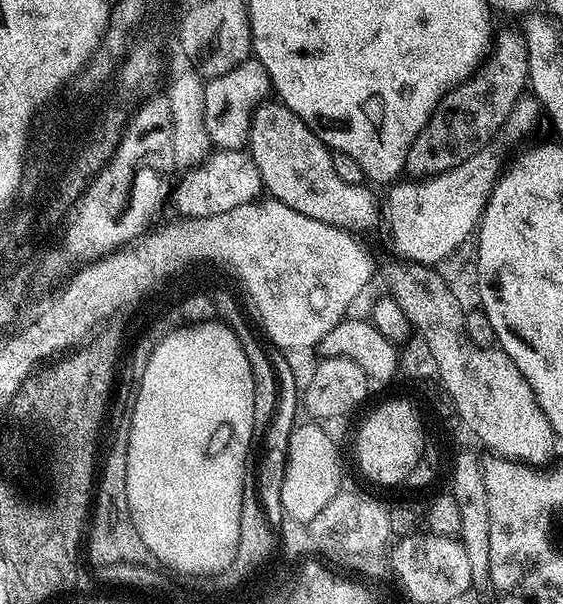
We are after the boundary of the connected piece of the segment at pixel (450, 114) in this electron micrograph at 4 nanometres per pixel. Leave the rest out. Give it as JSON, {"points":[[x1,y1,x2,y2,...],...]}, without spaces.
{"points":[[515,29,503,35,492,47,491,53,478,67,476,73,467,82,462,82,456,89,444,94,441,102,433,110,433,114,427,120,425,127,415,136,411,148,407,152,404,173,413,180,434,178,448,170,453,170,460,162,475,156,475,152,486,149,489,142,497,133,502,133,503,127,508,123,509,115,513,113,513,107,517,105,526,89,529,80,528,48,525,39]]}

